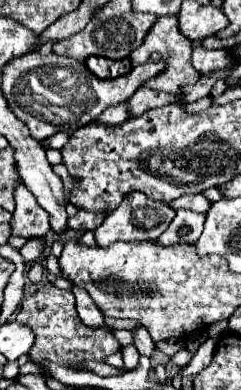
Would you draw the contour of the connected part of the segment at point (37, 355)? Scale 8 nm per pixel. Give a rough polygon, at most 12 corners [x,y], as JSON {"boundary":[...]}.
{"boundary":[[42,285],[16,321],[36,341],[30,361],[104,361],[112,333],[82,325],[74,295]]}

